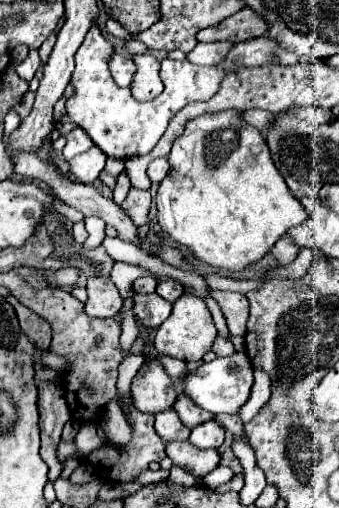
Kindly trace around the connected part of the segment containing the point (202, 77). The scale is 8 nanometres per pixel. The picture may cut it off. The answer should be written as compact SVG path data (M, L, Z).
M94 24L80 50L76 52L76 70L72 74L72 84L76 92L66 100L66 114L92 138L92 142L108 156L126 160L132 156L148 154L160 136L164 134L168 120L186 104L196 101L208 101L217 93L224 74L232 68L250 68L250 66L264 66L274 62L272 56L280 58L282 66L292 66L298 62L298 56L282 50L274 40L268 36L252 38L246 42L238 42L226 54L224 62L218 66L196 66L188 60L162 60L160 78L164 82L164 90L150 102L136 102L128 88L120 88L110 70L108 70L108 56L112 54L110 42L100 34L100 28Z

